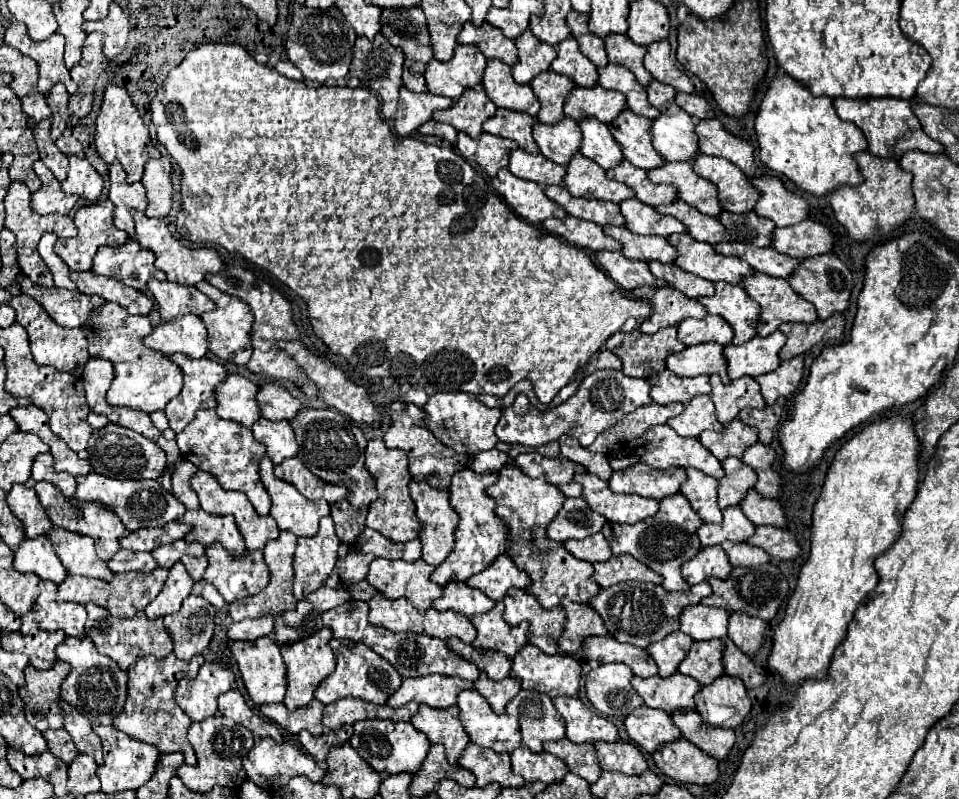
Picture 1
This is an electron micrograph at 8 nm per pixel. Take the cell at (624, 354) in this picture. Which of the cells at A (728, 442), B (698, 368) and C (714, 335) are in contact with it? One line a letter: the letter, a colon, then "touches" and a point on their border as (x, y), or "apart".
A: apart
B: touches (671, 354)
C: touches (679, 338)

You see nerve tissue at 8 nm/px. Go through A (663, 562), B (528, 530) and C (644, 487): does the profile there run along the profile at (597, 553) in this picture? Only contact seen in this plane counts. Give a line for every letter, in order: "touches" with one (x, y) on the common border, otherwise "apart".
A: touches (608, 542)
B: touches (575, 556)
C: apart

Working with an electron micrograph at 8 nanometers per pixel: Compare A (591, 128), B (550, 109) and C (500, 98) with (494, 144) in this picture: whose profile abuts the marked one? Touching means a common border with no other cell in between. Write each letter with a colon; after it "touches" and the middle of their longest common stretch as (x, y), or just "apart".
A: apart
B: apart
C: apart

